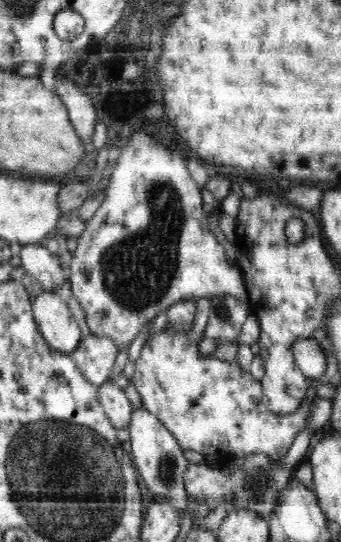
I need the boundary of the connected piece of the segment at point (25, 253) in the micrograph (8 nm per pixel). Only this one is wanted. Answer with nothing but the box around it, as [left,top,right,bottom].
[19,243,64,292]

